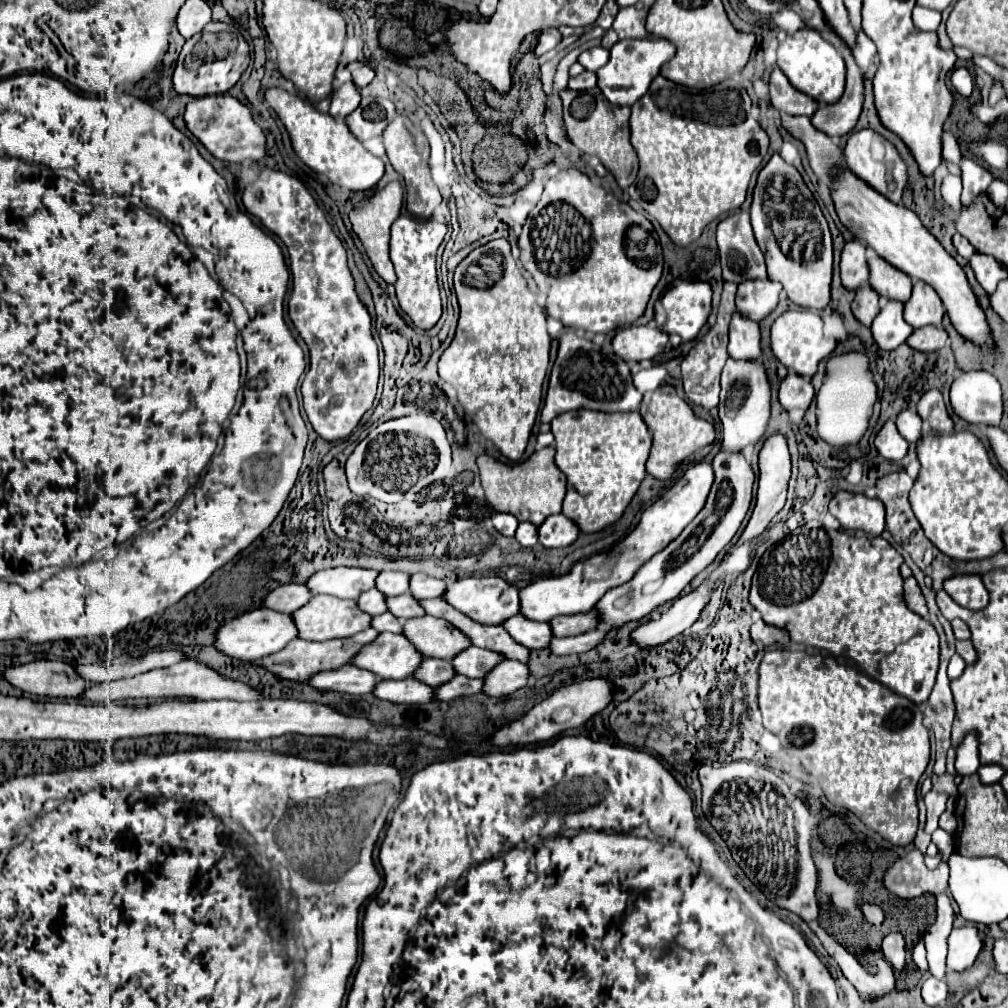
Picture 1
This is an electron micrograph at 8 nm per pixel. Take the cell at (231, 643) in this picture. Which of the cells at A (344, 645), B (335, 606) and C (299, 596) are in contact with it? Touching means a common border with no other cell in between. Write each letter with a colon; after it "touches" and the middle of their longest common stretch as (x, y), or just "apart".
A: touches (278, 650)
B: touches (295, 624)
C: touches (276, 610)

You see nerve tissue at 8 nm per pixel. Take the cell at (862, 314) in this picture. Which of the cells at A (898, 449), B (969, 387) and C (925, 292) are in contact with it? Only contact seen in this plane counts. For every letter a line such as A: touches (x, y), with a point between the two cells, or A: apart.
A: apart
B: apart
C: apart

